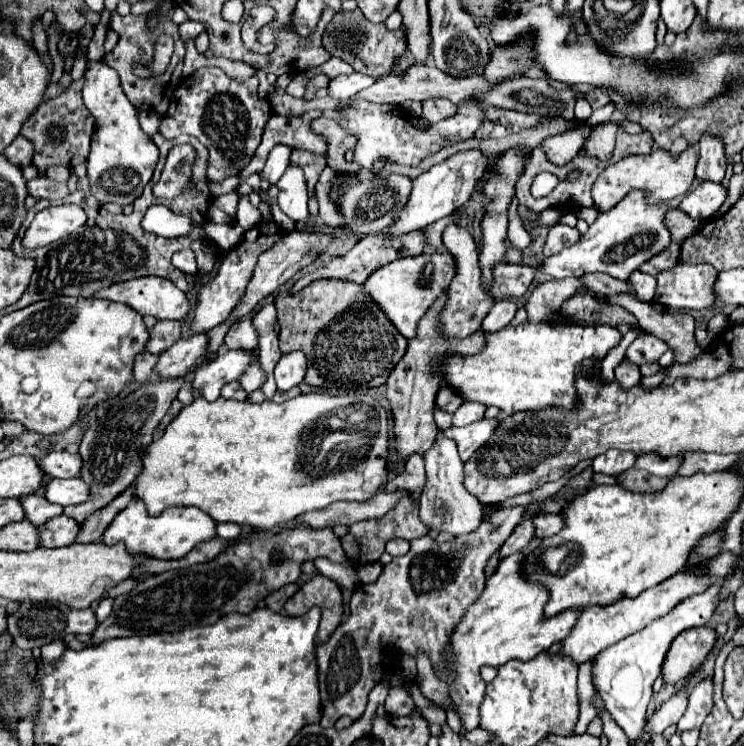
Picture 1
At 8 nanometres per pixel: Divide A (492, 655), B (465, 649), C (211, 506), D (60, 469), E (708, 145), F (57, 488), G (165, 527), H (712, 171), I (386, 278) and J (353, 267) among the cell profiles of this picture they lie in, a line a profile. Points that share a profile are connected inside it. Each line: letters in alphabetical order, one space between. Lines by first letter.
A B
C
D
E H
F
G
I
J

